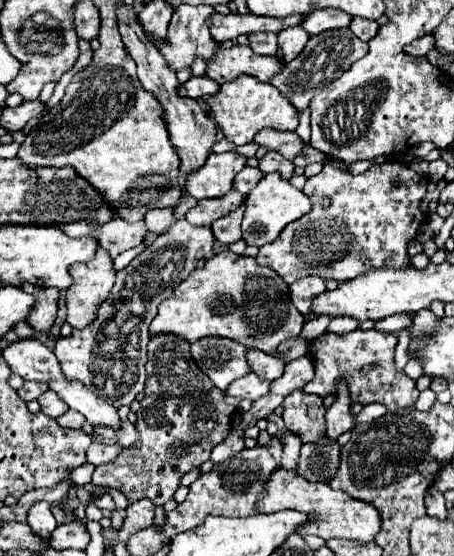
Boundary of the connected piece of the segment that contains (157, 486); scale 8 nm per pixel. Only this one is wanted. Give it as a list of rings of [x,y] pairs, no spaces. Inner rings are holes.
[[[160,333],[160,337],[150,339],[146,375],[144,399],[136,421],[140,441],[124,449],[118,459],[98,465],[92,483],[118,489],[130,503],[146,497],[154,505],[164,505],[180,487],[182,475],[208,461],[210,451],[228,437],[240,399],[224,397],[224,391],[216,389],[192,361],[190,343],[182,337],[172,337],[172,333]]]

